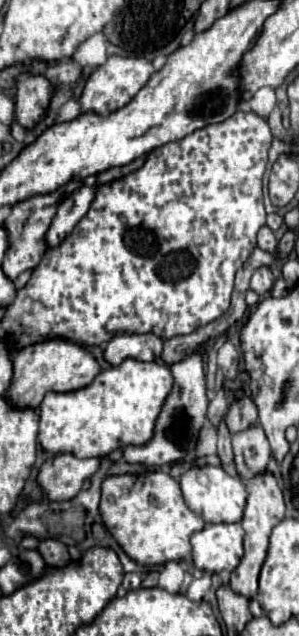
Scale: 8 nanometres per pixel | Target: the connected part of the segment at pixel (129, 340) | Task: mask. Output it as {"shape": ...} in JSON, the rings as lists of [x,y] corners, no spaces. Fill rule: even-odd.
{"shape":[[[120,334],[108,342],[104,358],[112,366],[118,366],[126,358],[138,362],[154,362],[160,356],[160,352],[162,352],[162,338],[154,334]]]}

